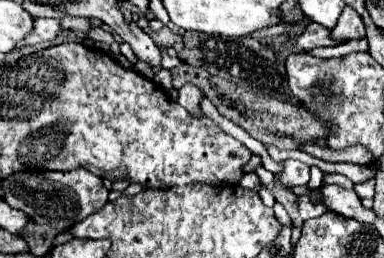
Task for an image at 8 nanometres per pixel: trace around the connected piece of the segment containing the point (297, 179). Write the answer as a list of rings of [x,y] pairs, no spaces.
[[[286,160],[286,168],[280,174],[280,180],[286,188],[304,186],[310,180],[310,166],[306,166],[298,160]]]

